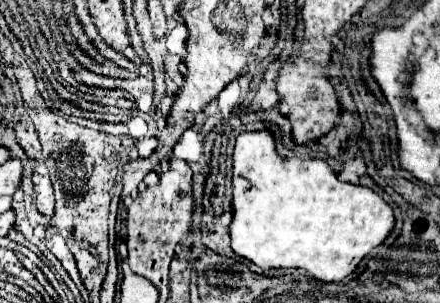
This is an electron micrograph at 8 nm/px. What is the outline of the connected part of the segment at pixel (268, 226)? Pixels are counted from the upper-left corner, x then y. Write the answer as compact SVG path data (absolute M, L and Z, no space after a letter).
M263 129L263 131L253 131L253 133L241 133L235 141L235 149L233 149L233 223L231 223L231 249L253 261L255 265L259 265L261 269L291 269L291 267L301 267L305 269L307 273L311 273L313 277L317 277L319 281L341 281L345 279L347 275L351 275L357 265L361 263L361 259L377 245L381 245L389 233L393 231L395 227L395 213L391 209L389 203L385 203L373 189L369 187L363 187L363 185L353 185L353 183L345 183L339 179L337 171L333 171L327 161L323 159L313 159L313 161L301 161L297 157L281 157L277 153L277 147L275 147L275 137L269 129Z

